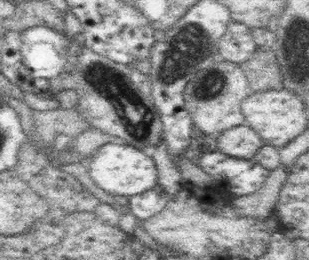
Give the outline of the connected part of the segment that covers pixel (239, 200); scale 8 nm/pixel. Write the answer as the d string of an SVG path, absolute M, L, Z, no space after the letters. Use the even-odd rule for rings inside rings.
M282 164L277 169L269 169L269 177L258 190L242 195L236 192L231 199L233 211L240 217L269 217L275 212L283 185L291 181L292 171L287 171Z

